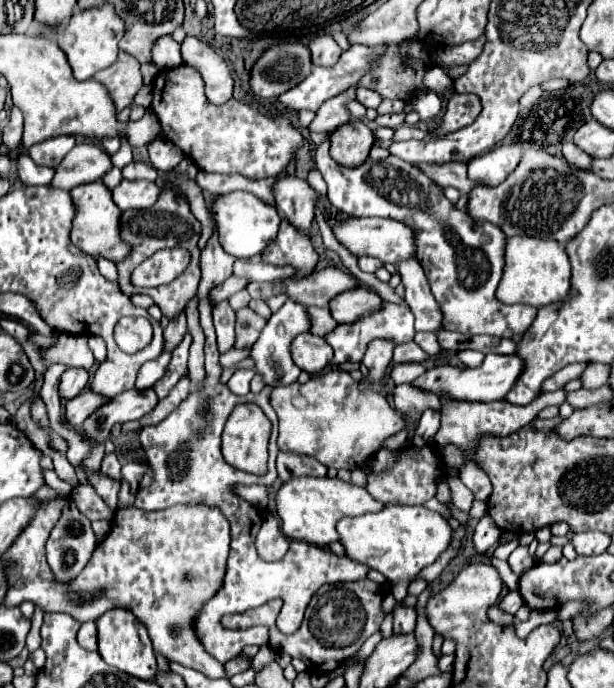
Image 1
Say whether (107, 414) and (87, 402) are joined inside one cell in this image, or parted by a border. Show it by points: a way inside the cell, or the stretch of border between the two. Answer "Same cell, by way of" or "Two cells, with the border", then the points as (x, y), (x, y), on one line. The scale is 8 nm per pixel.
Two cells, with the border (81, 430), (83, 422), (96, 409), (99, 409), (99, 406), (105, 405), (111, 398)

